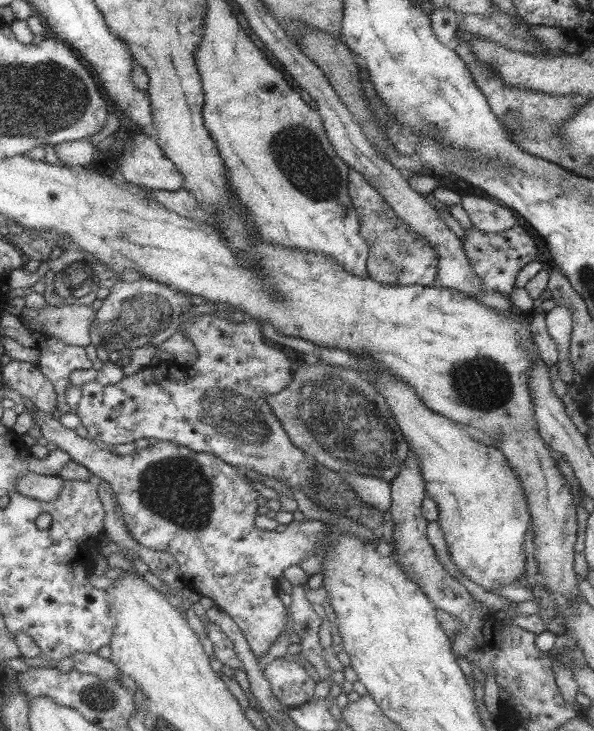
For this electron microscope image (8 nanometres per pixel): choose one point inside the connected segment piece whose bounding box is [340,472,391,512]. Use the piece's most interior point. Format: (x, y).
(372, 490)

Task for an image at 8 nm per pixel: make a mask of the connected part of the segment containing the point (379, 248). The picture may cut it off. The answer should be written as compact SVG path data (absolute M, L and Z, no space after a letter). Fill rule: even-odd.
M355 170L350 171L350 197L358 213L361 223L361 238L370 246L369 260L367 260L367 277L383 285L430 286L435 278L437 268L437 252L431 244L415 231L411 231L405 223L395 219L383 219L382 212L387 209L386 200L378 190Z

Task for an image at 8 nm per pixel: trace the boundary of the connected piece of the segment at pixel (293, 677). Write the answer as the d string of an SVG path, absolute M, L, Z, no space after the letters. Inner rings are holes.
M273 659L265 665L262 674L269 682L273 696L285 709L303 705L313 696L313 680L293 660Z

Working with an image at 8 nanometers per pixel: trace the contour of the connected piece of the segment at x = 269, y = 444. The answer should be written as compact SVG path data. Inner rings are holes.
M199 314L177 324L178 331L192 342L197 351L197 359L192 366L180 367L174 361L160 361L155 366L124 376L112 385L89 381L80 386L81 398L74 406L74 414L87 431L86 438L99 440L98 444L107 449L116 444L133 443L139 438L157 438L186 446L197 453L214 454L236 468L243 466L244 470L253 470L258 475L283 480L285 486L301 490L303 494L313 491L313 488L317 492L310 459L290 441L264 401L265 397L275 396L290 384L291 361L284 351L268 343L258 322L246 317L241 323L229 323L214 314Z

